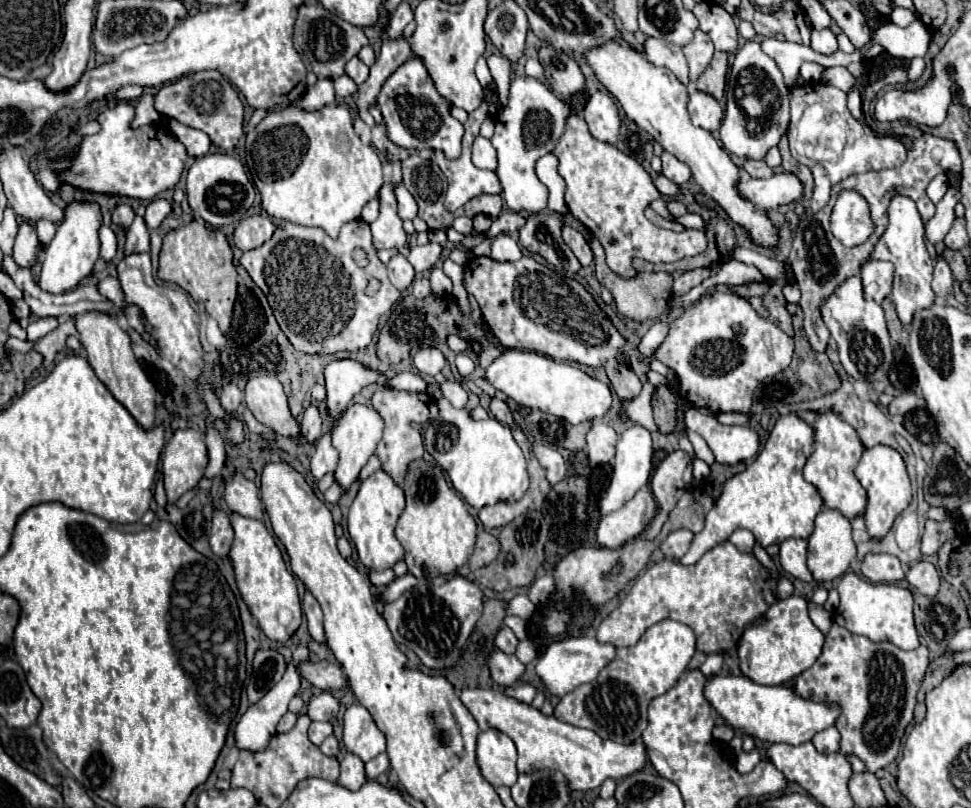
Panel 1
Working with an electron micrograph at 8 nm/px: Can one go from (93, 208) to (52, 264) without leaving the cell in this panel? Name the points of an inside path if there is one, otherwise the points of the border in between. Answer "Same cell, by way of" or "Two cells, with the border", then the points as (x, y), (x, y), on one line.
Same cell, by way of (76, 249)

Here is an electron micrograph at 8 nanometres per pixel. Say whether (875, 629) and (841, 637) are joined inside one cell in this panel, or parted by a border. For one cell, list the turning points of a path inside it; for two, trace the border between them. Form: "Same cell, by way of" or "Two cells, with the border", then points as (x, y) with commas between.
Two cells, with the border (834, 623), (847, 628), (853, 634), (867, 636), (867, 638), (875, 642), (892, 642), (901, 650), (914, 650), (920, 645)

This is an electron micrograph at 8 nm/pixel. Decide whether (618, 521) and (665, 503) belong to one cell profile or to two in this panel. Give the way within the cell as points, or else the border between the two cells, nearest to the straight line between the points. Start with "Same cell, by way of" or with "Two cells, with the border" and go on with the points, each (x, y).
Two cells, with the border (642, 537), (642, 533), (651, 523), (657, 509), (656, 498), (653, 496), (653, 491), (649, 484)

